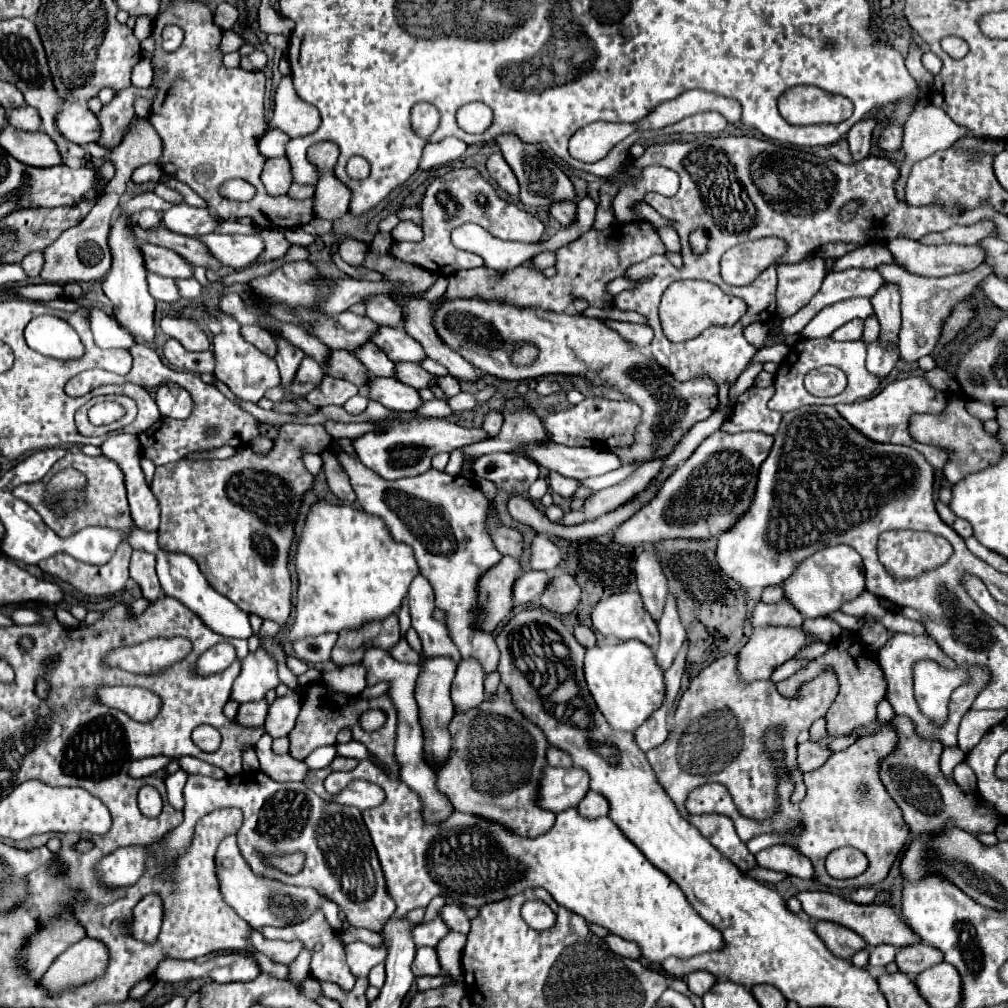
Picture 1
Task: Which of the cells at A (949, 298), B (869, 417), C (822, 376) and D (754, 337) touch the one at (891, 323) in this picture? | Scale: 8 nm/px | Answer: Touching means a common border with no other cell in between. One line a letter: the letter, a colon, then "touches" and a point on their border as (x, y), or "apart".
A: touches (900, 305)
B: apart
C: apart
D: apart

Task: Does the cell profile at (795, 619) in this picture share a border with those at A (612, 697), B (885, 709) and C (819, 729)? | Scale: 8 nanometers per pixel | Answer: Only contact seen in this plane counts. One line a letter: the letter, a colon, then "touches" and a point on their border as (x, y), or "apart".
A: apart
B: apart
C: apart

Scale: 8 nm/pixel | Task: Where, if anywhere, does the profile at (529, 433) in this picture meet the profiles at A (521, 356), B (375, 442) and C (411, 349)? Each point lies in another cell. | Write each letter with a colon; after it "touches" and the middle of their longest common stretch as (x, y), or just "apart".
A: apart
B: touches (475, 442)
C: apart

